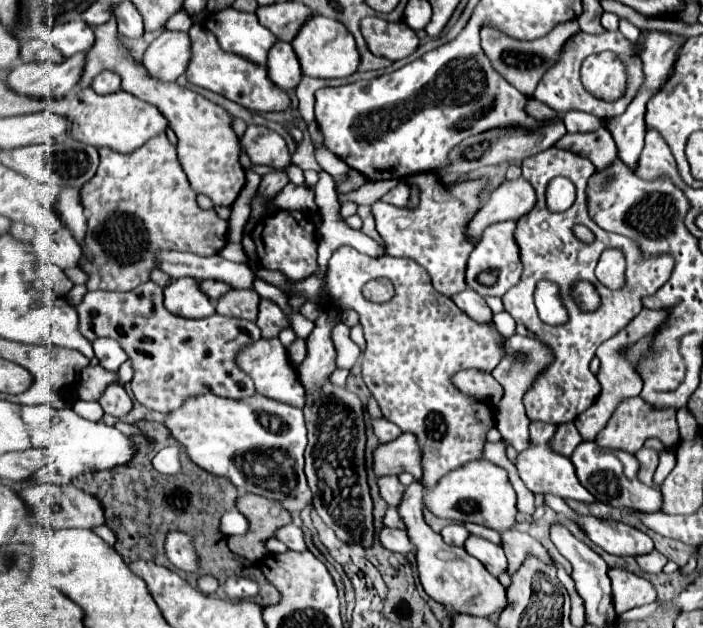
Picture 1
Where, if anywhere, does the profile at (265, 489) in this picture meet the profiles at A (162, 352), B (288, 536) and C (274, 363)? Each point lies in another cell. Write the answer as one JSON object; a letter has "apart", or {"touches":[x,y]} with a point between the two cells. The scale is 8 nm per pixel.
{"A":{"touches":[212,394]},"B":"apart","C":{"touches":[279,400]}}

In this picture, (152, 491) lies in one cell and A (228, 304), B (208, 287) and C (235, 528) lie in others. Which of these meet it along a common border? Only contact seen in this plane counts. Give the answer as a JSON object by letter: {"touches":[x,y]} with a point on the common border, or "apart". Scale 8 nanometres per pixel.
{"A":"apart","B":"apart","C":{"touches":[220,519]}}

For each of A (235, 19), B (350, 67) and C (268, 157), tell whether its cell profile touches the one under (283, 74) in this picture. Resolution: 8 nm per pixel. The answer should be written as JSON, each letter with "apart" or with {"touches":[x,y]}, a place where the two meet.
{"A":{"touches":[268,51]},"B":{"touches":[296,58]},"C":"apart"}

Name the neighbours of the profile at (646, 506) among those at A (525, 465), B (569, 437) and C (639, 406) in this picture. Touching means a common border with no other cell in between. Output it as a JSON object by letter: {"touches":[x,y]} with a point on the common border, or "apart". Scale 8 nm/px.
{"A":{"touches":[579,480]},"B":{"touches":[574,447]},"C":{"touches":[612,448]}}

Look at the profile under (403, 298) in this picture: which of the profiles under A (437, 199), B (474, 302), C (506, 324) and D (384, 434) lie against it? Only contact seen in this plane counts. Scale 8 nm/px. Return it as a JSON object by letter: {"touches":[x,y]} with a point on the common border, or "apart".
{"A":{"touches":[423,269]},"B":{"touches":[467,314]},"C":{"touches":[496,329]},"D":{"touches":[393,422]}}

